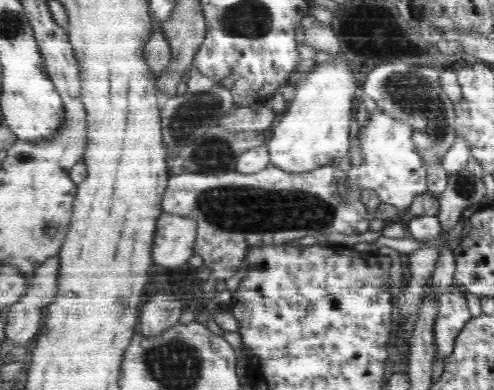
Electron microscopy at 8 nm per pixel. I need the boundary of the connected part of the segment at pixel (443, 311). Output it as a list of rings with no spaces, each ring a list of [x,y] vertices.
[[[445,293],[439,297],[437,319],[434,324],[436,353],[444,360],[451,355],[454,341],[462,327],[471,319],[463,294]]]

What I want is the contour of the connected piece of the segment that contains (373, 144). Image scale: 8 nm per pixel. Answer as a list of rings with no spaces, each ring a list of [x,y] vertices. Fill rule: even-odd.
[[[376,110],[366,121],[366,126],[361,130],[358,128],[358,131],[360,158],[364,156],[364,162],[350,170],[352,186],[359,190],[375,190],[381,202],[396,206],[401,216],[406,215],[411,211],[412,200],[428,190],[428,171],[419,154],[420,147],[415,144],[419,134],[410,123],[392,118],[382,110]]]

